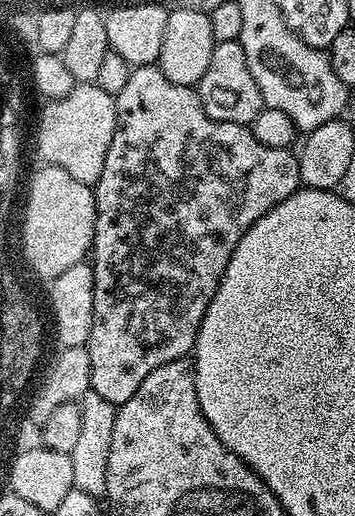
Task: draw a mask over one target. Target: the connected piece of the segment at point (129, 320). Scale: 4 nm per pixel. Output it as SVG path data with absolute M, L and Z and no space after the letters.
M141 64L132 67L129 83L121 89L115 98L115 133L113 142L109 142L109 154L105 154L105 170L101 178L93 185L95 193L95 236L91 239L90 259L93 261L95 277L93 278L93 326L87 339L87 353L91 367L90 391L101 394L105 402L116 406L129 402L137 394L137 386L165 362L184 359L194 349L195 339L205 310L217 294L221 278L229 266L229 258L237 250L237 242L256 224L273 206L285 202L294 192L298 192L299 157L291 148L274 148L257 142L250 127L246 124L221 122L209 118L199 101L199 93L194 87L177 82L169 82L165 74L155 64Z

